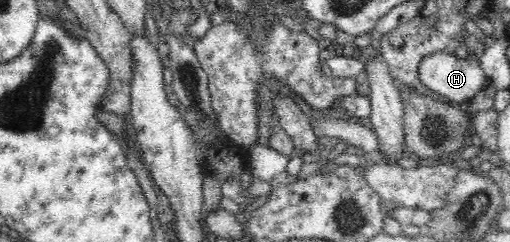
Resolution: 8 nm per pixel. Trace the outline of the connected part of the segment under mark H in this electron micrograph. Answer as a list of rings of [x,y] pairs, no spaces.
[[[448,52],[425,56],[419,64],[419,80],[439,97],[456,105],[469,103],[480,90],[491,84],[479,60],[459,59]]]

